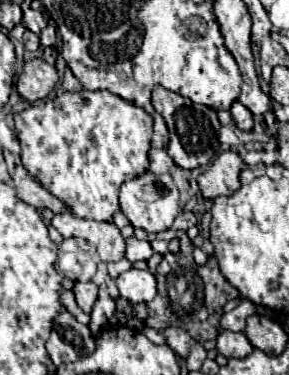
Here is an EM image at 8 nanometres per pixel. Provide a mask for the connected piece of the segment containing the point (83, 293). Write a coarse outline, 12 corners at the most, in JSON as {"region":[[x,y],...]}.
{"region":[[75,282],[77,306],[85,314],[97,300],[97,286]]}

